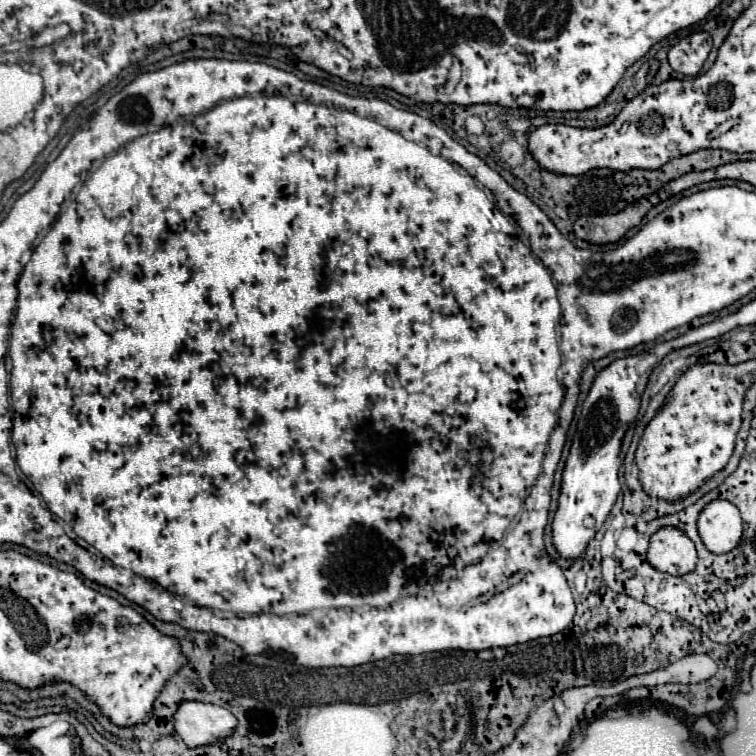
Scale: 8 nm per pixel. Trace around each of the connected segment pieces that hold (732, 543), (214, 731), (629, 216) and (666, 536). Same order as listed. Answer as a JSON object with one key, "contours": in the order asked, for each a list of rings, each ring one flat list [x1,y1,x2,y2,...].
{"contours":[[[716,499,704,507,698,519,698,531,710,553,722,555,736,549,742,541,742,517,730,503]],[[182,703,174,715,178,737,188,747,214,745,236,731,238,719,224,707,212,703]],[[650,195,646,199,640,199,632,205,628,205,624,211,616,215,600,215,600,217,580,217,574,223,576,237,588,241,588,243,614,243,624,237,626,231,640,225,642,217,650,209]],[[662,527,650,539,648,563,670,575,686,575,696,567,696,549,676,527]]]}

